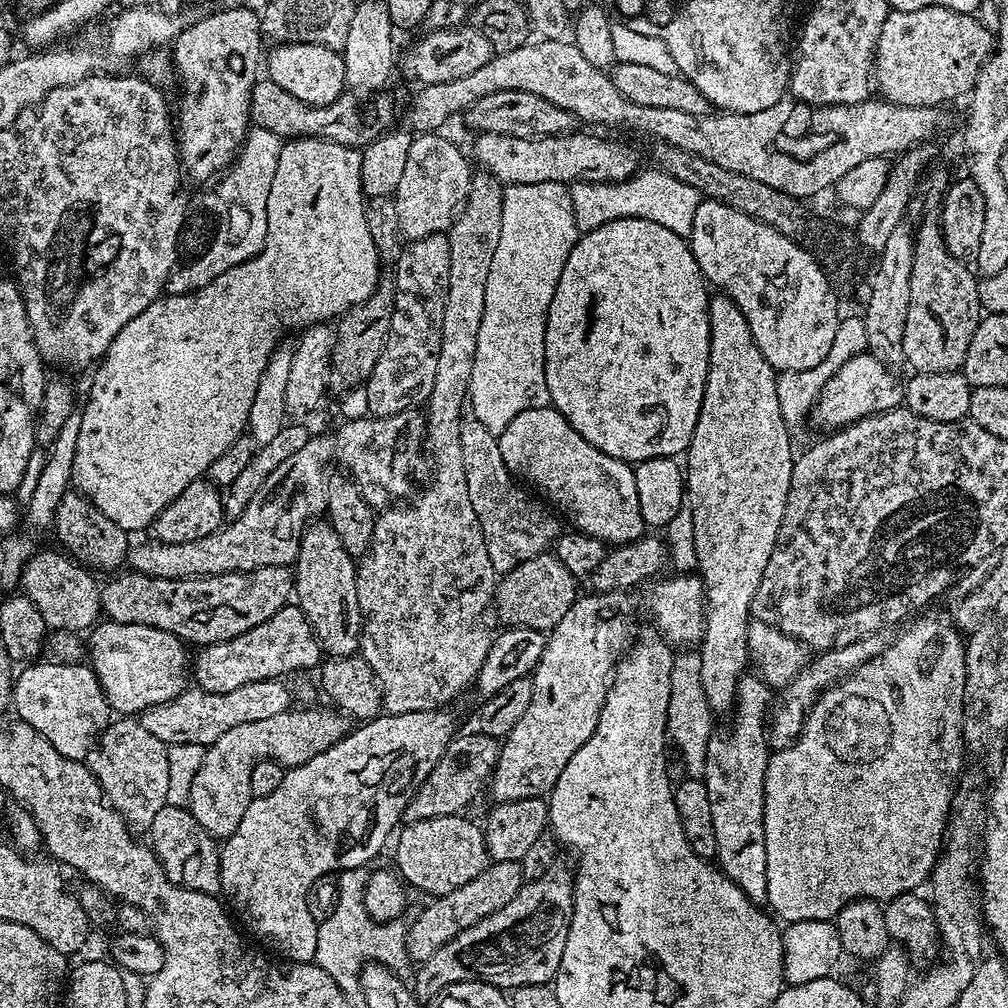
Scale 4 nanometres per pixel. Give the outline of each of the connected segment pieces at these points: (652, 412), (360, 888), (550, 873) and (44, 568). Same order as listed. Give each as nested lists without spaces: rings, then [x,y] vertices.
[[[618,218],[598,226],[598,230],[583,233],[576,241],[574,250],[570,250],[570,258],[566,258],[562,266],[562,278],[558,278],[558,290],[554,290],[554,298],[550,298],[546,314],[544,373],[552,399],[551,407],[557,408],[570,422],[570,426],[574,426],[574,430],[586,438],[586,442],[598,446],[598,450],[606,454],[621,458],[675,457],[676,448],[683,449],[692,436],[692,426],[698,422],[706,390],[710,362],[709,299],[710,288],[696,264],[691,243],[685,237],[674,234],[674,230],[666,230],[666,226],[658,226],[658,222],[650,222],[645,218]]]
[[[367,867],[347,868],[339,873],[338,906],[334,906],[334,914],[330,918],[319,921],[316,933],[318,934],[318,946],[316,947],[316,959],[314,963],[350,998],[360,996],[360,970],[369,962],[381,964],[391,968],[393,972],[403,973],[403,968],[410,964],[407,950],[408,929],[403,919],[381,922],[373,920],[364,905],[364,891],[368,885],[370,875]]]
[[[554,866],[536,880],[525,882],[506,906],[475,922],[469,929],[462,930],[452,941],[434,950],[430,958],[423,960],[417,967],[420,969],[416,972],[416,984],[414,983],[417,1000],[435,1001],[444,989],[463,980],[479,980],[503,990],[513,990],[527,984],[551,985],[562,962],[562,950],[566,950],[566,934],[570,934],[572,907],[576,897],[573,873],[560,867]]]
[[[37,551],[24,567],[22,577],[23,595],[38,606],[38,614],[42,614],[45,625],[49,629],[76,634],[85,628],[91,629],[101,619],[100,606],[101,585],[85,565],[75,561],[63,551]]]

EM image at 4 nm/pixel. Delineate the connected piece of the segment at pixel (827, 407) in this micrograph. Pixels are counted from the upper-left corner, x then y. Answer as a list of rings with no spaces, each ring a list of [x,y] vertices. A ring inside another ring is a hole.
[[[865,350],[846,363],[826,382],[812,408],[811,419],[824,430],[839,430],[845,424],[853,424],[863,416],[873,416],[875,412],[889,412],[897,407],[902,400],[902,384],[889,365],[884,364],[878,357]]]

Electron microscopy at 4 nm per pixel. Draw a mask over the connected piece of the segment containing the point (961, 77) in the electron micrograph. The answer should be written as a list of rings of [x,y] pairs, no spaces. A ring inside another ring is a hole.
[[[942,6],[889,11],[876,43],[874,84],[879,95],[911,108],[939,108],[955,96],[967,97],[994,47],[993,29],[976,18]]]

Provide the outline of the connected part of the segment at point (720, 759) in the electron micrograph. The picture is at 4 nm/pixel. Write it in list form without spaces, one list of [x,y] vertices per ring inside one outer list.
[[[745,674],[740,677],[736,691],[736,703],[731,709],[732,725],[725,732],[717,731],[709,738],[706,747],[704,785],[710,794],[710,815],[714,818],[714,842],[716,859],[721,872],[746,894],[751,904],[764,906],[768,903],[766,894],[766,830],[764,829],[764,787],[770,749],[766,731],[766,717],[774,699],[773,689],[769,688],[759,676]]]

